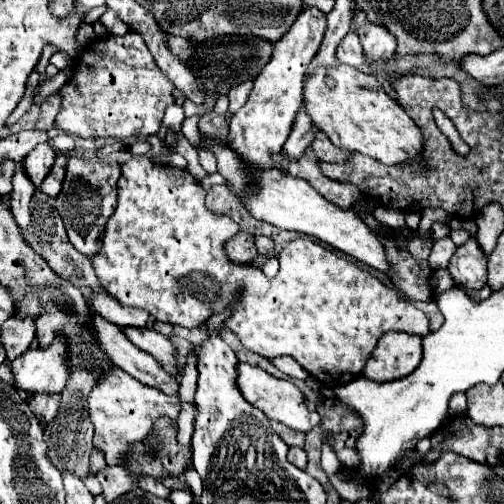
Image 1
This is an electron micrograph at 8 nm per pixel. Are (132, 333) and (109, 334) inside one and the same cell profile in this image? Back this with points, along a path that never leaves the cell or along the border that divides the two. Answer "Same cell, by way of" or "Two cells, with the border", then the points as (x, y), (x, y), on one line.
Two cells, with the border (123, 328), (125, 336), (138, 349), (149, 353), (170, 375), (178, 378)

